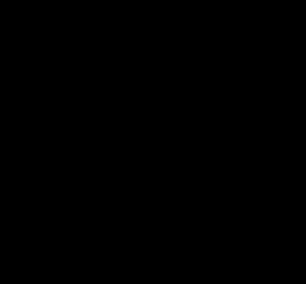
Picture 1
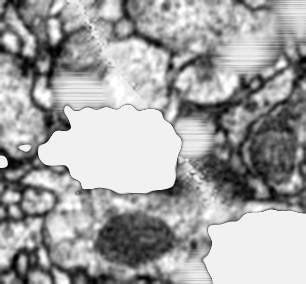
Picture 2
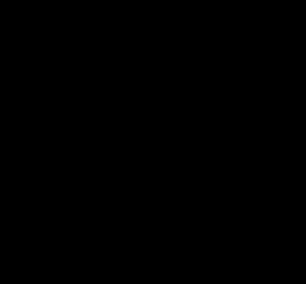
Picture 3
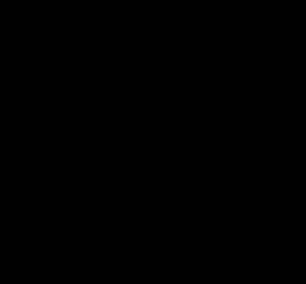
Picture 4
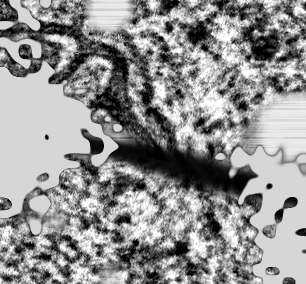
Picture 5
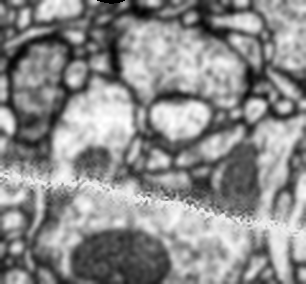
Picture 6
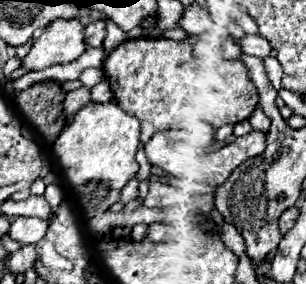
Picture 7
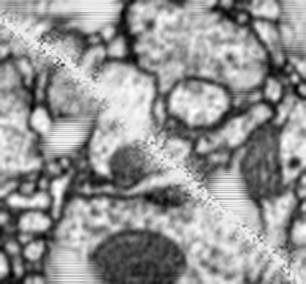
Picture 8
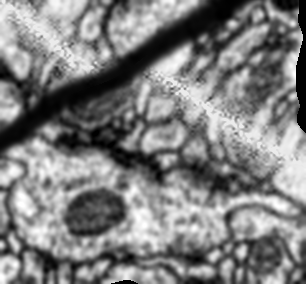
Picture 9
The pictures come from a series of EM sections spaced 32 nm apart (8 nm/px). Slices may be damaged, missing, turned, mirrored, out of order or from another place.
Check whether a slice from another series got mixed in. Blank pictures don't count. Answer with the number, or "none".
5

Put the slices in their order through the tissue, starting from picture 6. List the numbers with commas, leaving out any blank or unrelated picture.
6, 8, 7, 2, 9

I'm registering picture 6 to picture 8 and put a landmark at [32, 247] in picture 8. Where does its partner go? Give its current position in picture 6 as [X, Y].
[14, 245]

